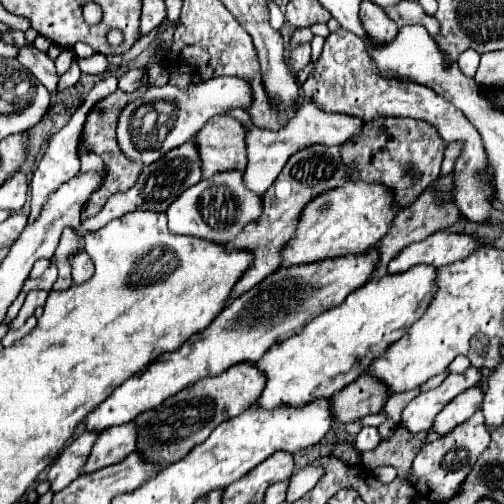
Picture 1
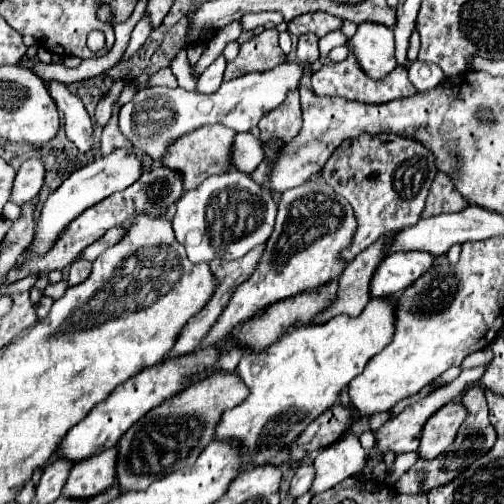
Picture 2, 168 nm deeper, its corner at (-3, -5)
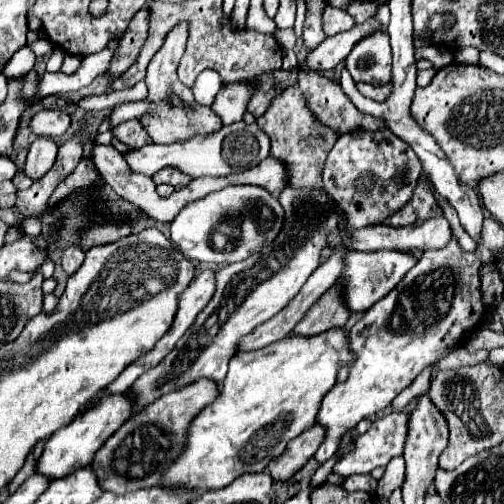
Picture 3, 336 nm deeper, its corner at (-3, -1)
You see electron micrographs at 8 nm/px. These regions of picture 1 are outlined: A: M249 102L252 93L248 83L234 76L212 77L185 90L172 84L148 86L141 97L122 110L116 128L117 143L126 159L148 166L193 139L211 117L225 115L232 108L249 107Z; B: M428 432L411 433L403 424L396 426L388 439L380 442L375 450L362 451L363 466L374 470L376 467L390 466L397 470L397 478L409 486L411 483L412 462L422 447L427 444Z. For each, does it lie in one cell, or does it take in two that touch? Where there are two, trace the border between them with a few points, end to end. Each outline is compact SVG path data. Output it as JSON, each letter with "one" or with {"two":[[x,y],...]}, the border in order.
{"A":"one","B":"one"}

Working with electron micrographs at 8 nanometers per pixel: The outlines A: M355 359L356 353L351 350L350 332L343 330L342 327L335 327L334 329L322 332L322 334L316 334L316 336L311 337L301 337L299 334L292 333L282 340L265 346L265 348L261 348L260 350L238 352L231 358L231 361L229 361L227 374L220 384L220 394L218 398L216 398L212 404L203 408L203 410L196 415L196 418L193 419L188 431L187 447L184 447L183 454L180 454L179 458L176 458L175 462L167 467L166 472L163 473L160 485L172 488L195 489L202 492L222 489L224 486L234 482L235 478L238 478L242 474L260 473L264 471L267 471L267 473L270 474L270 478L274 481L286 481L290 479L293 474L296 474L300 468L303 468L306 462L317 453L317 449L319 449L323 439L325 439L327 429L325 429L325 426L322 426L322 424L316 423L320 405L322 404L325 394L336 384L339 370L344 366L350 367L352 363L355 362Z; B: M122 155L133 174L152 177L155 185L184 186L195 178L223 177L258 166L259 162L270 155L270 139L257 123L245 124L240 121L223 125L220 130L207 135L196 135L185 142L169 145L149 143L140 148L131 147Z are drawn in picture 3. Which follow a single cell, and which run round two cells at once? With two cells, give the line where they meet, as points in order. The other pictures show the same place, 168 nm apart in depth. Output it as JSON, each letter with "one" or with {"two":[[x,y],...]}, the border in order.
{"A":{"two":[[316,423],[313,423],[293,437],[281,453],[266,466],[266,470]]},"B":{"two":[[152,177],[159,169],[170,165],[184,173],[188,173],[194,178]]}}

